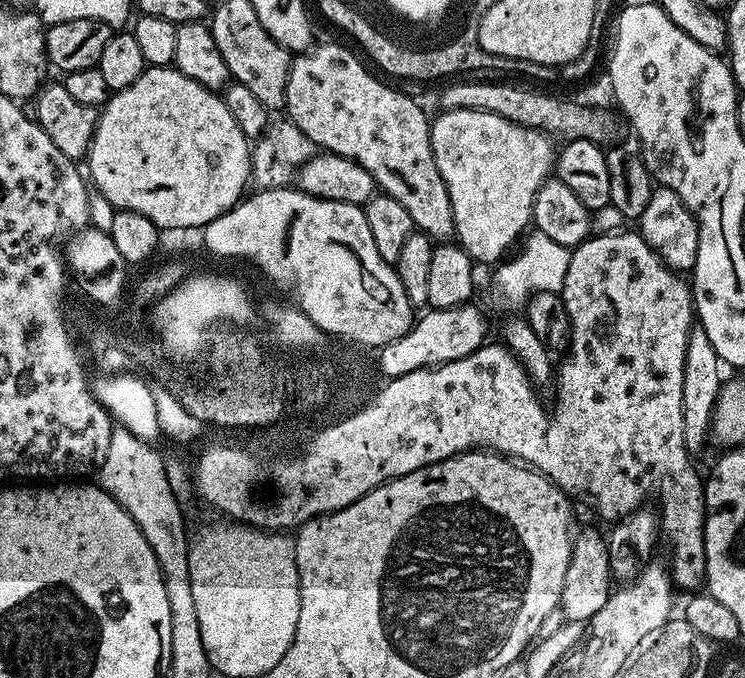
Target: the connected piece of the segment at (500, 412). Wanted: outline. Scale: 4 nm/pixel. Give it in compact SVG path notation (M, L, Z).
M617 230L615 232L601 232L599 234L589 235L587 240L583 240L581 244L576 245L575 248L571 249L572 257L570 258L570 266L566 266L566 282L564 283L562 289L562 295L564 298L564 305L566 306L566 314L568 315L568 321L570 322L570 326L572 327L572 335L568 342L568 347L566 349L566 355L564 361L559 361L558 371L554 376L554 389L556 388L556 405L552 408L552 413L548 413L546 409L540 405L540 400L536 397L537 389L534 387L531 380L529 380L527 374L524 373L524 368L513 358L512 353L508 351L507 348L504 347L503 343L496 342L496 344L492 344L493 342L485 343L484 347L479 348L478 350L474 350L474 354L466 354L466 358L458 358L454 362L446 362L445 364L436 364L433 368L419 368L418 370L410 370L410 374L402 374L401 376L393 376L387 382L388 384L384 384L380 389L377 390L376 393L374 391L371 393L370 399L367 402L361 403L359 407L349 413L348 416L342 417L340 420L335 423L329 425L327 428L321 428L320 431L315 431L311 433L303 441L304 449L301 452L288 452L285 456L266 456L270 454L261 455L259 451L249 450L246 447L241 446L231 446L232 448L208 448L204 453L200 456L200 461L195 461L194 464L194 488L195 491L200 494L201 498L205 500L206 503L209 504L212 508L217 508L218 511L221 512L221 517L227 518L232 522L239 522L242 524L247 524L249 528L259 528L265 532L283 532L287 533L289 530L299 529L300 525L307 522L307 520L313 520L316 516L325 516L327 512L337 512L338 510L342 510L346 506L350 506L354 503L358 498L362 498L366 495L370 490L374 490L378 486L382 486L388 480L397 480L398 478L402 478L406 474L410 474L414 470L422 470L426 466L430 466L431 464L437 464L438 462L442 462L443 460L448 460L451 456L458 456L462 452L471 452L473 450L480 449L488 449L499 455L507 456L511 458L513 461L519 462L537 472L540 473L541 476L544 476L551 484L556 485L557 488L560 489L561 492L567 494L569 497L575 498L575 496L581 496L584 500L589 500L590 503L596 507L596 512L601 516L602 519L608 520L607 522L615 522L617 520L621 520L623 516L629 516L631 512L636 511L637 508L641 507L645 503L644 496L652 496L656 495L656 500L660 503L660 508L658 507L658 528L662 533L663 539L664 536L668 539L668 544L672 547L672 564L670 563L670 575L672 577L672 583L675 585L677 589L680 588L692 588L688 590L696 590L704 584L704 571L706 570L706 546L704 545L704 480L702 476L699 476L696 473L696 468L692 465L694 462L693 457L689 455L688 450L686 448L686 441L683 438L683 422L682 422L682 380L683 380L683 367L685 365L686 359L686 346L687 346L687 338L688 332L691 331L694 325L694 305L692 303L692 289L690 287L689 281L685 279L681 273L676 272L673 268L668 268L662 262L662 258L660 255L649 246L648 243L640 236L639 231L632 230L632 232L628 232L629 230Z

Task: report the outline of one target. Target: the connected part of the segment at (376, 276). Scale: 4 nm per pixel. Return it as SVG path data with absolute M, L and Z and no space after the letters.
M285 186L283 188L265 188L263 190L256 190L253 191L253 196L250 197L249 195L247 198L241 199L240 203L236 205L235 208L232 208L226 214L222 214L218 218L214 218L214 222L210 222L209 224L204 225L204 248L207 251L212 251L216 256L229 256L232 260L249 260L252 264L257 264L258 267L261 268L262 271L265 272L266 275L269 276L270 279L273 280L274 283L277 284L280 288L288 288L292 284L292 292L296 295L295 303L298 305L299 309L303 311L306 315L309 316L310 321L316 324L317 327L321 329L323 335L325 337L330 338L330 336L337 336L337 341L340 342L347 342L349 345L352 346L360 346L356 344L365 344L368 348L373 348L373 350L379 350L384 347L385 344L389 344L390 342L394 342L398 338L402 338L402 334L406 334L412 329L412 325L414 323L414 315L412 316L412 312L414 312L414 305L406 298L406 290L402 290L402 282L398 278L398 274L396 273L395 267L393 265L388 264L386 262L386 258L382 258L382 254L378 254L378 249L374 246L374 238L370 234L370 226L366 226L366 218L364 217L364 209L359 204L347 204L346 202L334 202L333 200L315 200L313 196L310 194L306 194L305 192L300 191L299 188L295 186Z

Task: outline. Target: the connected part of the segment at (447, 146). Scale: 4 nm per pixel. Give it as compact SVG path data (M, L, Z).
M449 108L439 114L430 124L432 153L450 196L455 239L477 265L495 265L532 224L534 198L554 172L553 137L482 110Z

